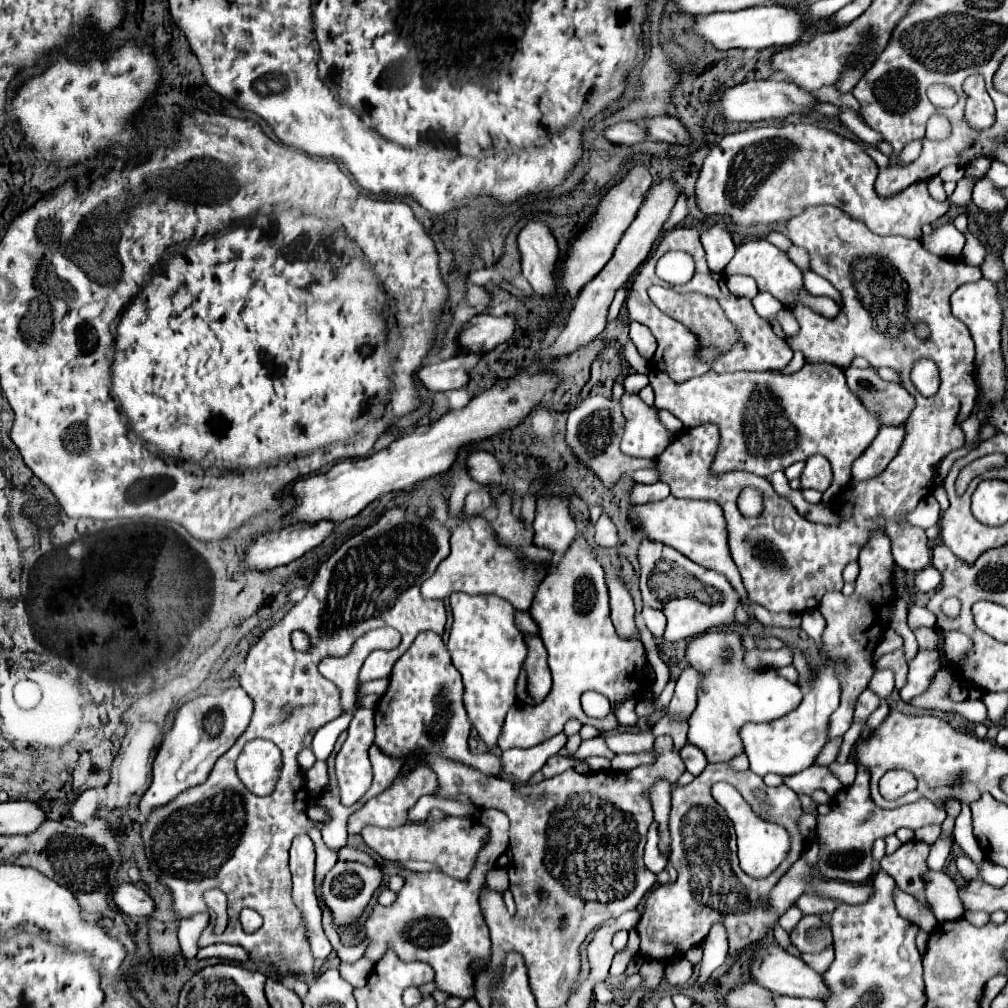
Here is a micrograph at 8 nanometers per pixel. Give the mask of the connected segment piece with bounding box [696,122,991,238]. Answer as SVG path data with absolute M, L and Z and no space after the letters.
M788 124L788 126L764 126L764 128L752 128L746 132L724 136L718 146L710 150L702 164L702 172L696 182L696 198L698 208L704 214L730 214L732 220L740 226L754 226L754 224L773 225L787 223L788 218L800 214L806 206L816 204L832 204L840 210L844 210L852 218L862 218L868 228L878 236L906 236L906 238L920 238L922 224L932 224L938 220L946 210L954 205L966 206L972 201L972 192L976 179L979 180L988 171L991 160L984 157L973 160L965 167L963 178L958 181L957 188L944 202L932 200L928 196L926 182L916 182L910 188L902 190L900 194L892 198L880 198L874 190L874 180L878 174L876 162L862 150L858 142L852 142L836 132L830 132L826 128L818 128L814 124Z

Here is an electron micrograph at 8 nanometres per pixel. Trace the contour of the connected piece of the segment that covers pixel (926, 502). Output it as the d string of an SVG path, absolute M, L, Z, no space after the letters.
M926 496L912 512L908 512L906 522L918 528L930 528L938 522L938 518L940 518L940 506L936 504L936 498Z

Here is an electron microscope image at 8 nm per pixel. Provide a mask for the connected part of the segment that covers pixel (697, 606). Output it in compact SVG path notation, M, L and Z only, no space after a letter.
M642 540L638 550L640 572L640 592L642 600L650 608L658 608L666 616L664 640L684 640L698 636L710 628L724 628L734 622L734 610L738 606L738 594L730 582L712 570L706 570L674 548L668 548L658 542Z

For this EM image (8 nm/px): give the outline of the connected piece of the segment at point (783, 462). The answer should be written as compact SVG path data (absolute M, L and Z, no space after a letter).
M806 362L802 370L794 374L780 374L774 370L718 374L710 370L708 374L692 378L682 384L672 382L662 371L652 370L648 378L655 395L655 407L672 412L684 424L684 428L696 428L706 422L716 424L720 428L720 444L716 450L716 458L710 466L712 474L744 470L768 478L778 470L786 470L790 464L798 460L806 460L812 454L822 454L832 464L832 472L834 472L830 492L824 492L822 496L826 504L830 504L834 496L838 496L840 490L850 482L850 464L870 446L870 442L876 438L880 430L876 416L870 414L856 398L856 394L848 390L844 370L836 368L834 364Z

